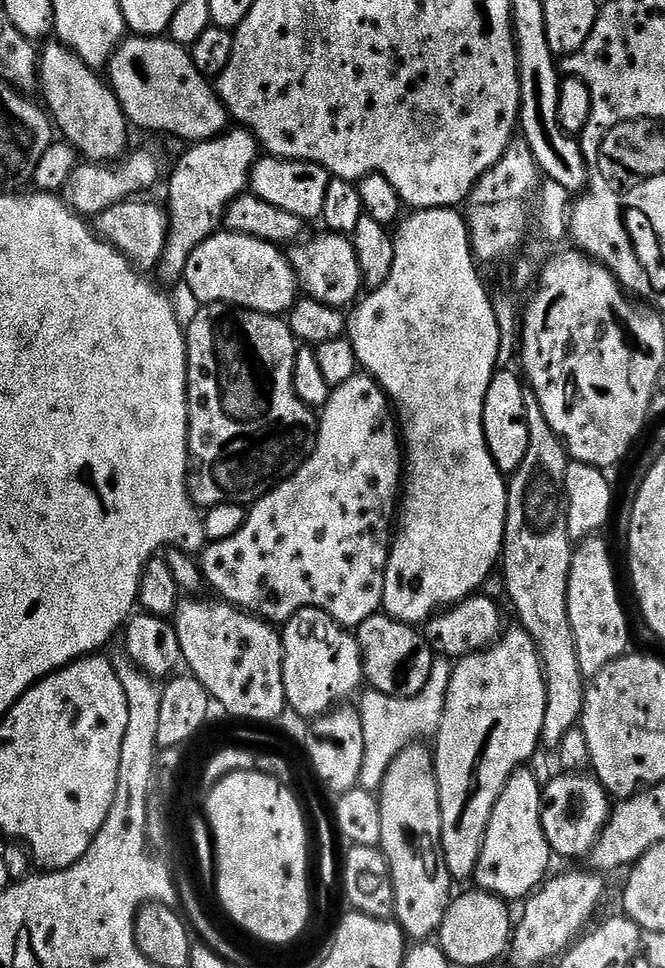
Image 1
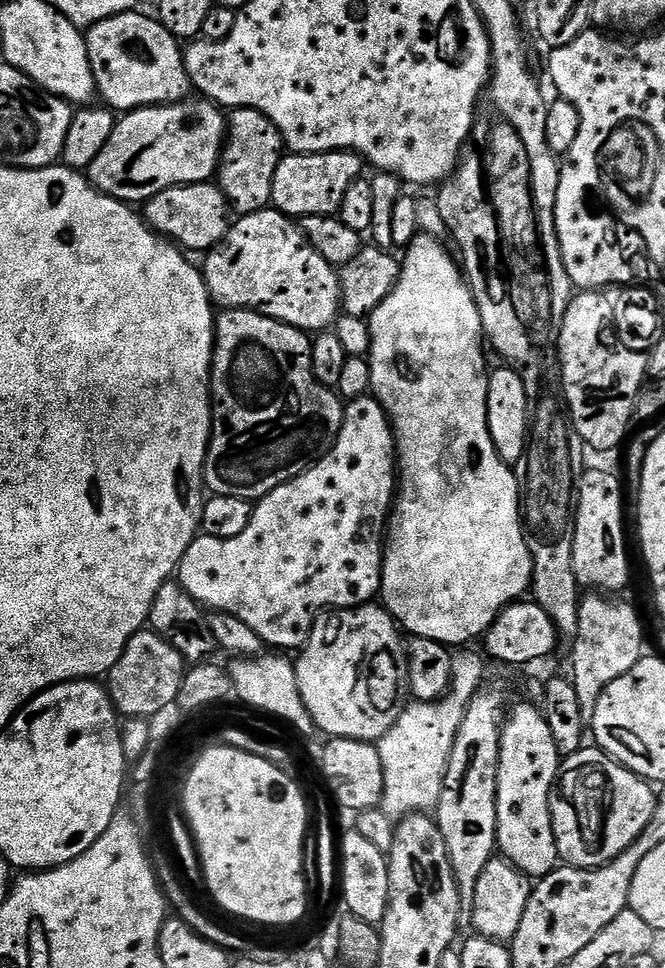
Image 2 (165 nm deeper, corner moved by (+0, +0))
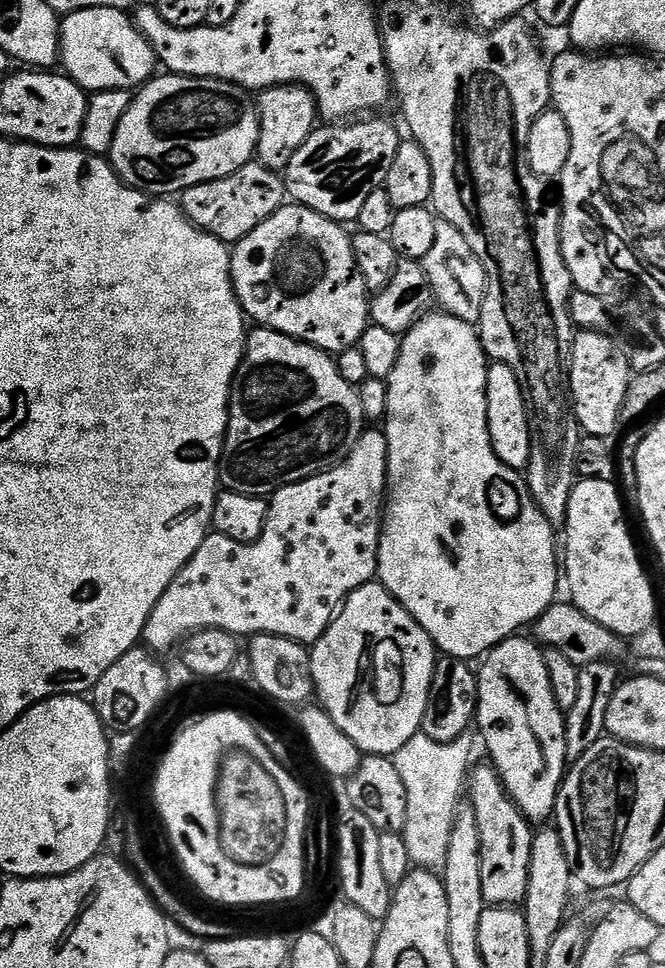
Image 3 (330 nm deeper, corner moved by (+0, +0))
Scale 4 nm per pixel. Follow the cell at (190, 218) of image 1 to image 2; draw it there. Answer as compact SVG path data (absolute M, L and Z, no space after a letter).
M253 108L231 109L226 120L224 151L220 153L218 183L237 217L261 212L271 205L274 170L278 170L285 152L282 134L266 114Z

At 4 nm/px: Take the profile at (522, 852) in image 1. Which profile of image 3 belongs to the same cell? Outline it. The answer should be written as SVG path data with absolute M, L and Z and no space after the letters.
M524 634L511 636L508 640L503 640L497 648L493 648L487 656L483 657L481 668L478 668L478 679L476 681L476 689L478 690L478 698L476 699L476 719L475 723L480 724L480 732L478 731L479 739L482 744L488 747L487 759L490 761L493 768L496 769L500 776L500 781L504 783L504 789L508 792L508 797L518 806L518 810L526 817L533 825L540 826L545 822L553 819L556 811L556 799L560 793L560 785L564 783L566 769L569 767L568 751L566 750L566 723L565 713L560 711L558 702L554 698L554 690L550 686L550 674L546 670L546 662L544 661L544 648L537 644L535 639L524 637Z

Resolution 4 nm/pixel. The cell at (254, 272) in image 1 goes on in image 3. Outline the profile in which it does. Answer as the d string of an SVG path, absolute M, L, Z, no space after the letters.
M295 202L285 203L266 222L231 249L232 285L249 321L273 328L329 354L339 354L360 343L370 323L370 293L354 258L352 236L343 223L326 218Z

